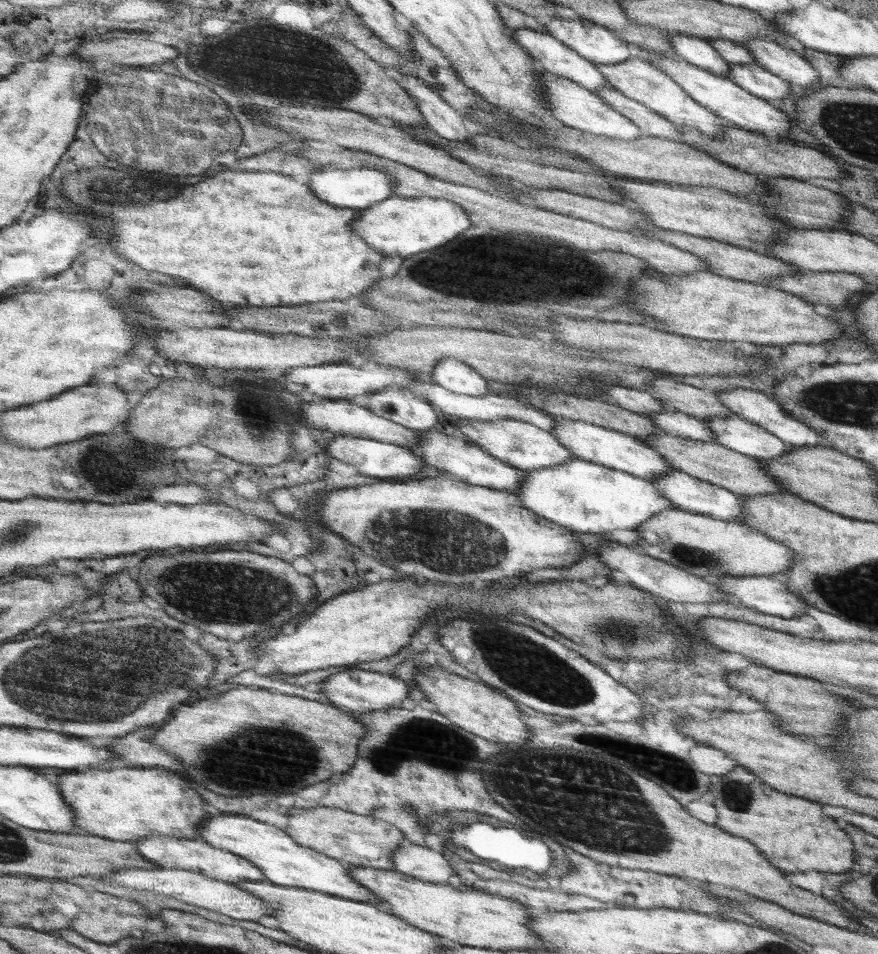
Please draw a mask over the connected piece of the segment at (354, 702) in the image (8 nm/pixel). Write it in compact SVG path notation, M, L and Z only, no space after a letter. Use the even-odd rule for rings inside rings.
M351 667L345 672L324 678L322 687L324 687L326 697L330 699L329 704L346 711L360 713L402 708L402 702L408 698L408 694L412 690L412 684L408 684L404 680L393 678L388 674L380 674L380 672Z

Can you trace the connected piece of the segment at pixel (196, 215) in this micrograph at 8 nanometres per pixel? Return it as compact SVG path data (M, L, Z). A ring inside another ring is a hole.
M228 170L228 172L222 171L216 174L214 178L207 178L206 182L202 182L194 188L186 188L186 192L188 192L188 200L162 202L162 204L154 204L152 208L134 206L134 208L126 208L124 212L118 212L114 216L108 216L108 222L112 222L112 224L116 222L114 232L118 228L118 234L112 234L111 238L116 238L116 246L120 248L122 256L128 256L128 259L136 260L136 263L144 268L164 272L164 274L172 274L172 276L182 276L182 278L190 280L192 286L204 290L205 294L208 292L208 295L218 298L218 301L224 303L227 309L232 309L234 306L296 306L334 299L344 300L350 297L360 297L362 292L366 292L374 286L376 280L384 277L378 264L388 254L372 249L364 239L360 239L360 235L356 235L352 231L352 222L356 220L356 216L360 216L360 209L338 207L323 202L320 198L316 198L316 193L308 187L306 182L302 182L300 179L279 172Z

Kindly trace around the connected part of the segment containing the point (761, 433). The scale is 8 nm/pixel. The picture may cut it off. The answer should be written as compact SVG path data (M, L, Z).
M738 415L704 420L714 433L714 442L759 460L784 457L794 448L792 443Z

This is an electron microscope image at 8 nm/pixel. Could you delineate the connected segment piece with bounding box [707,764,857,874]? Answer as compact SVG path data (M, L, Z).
M737 764L734 770L711 783L707 798L718 815L714 825L752 841L781 872L846 873L854 866L855 843L847 831L840 830L836 822L822 812L818 802L772 789L743 766Z

